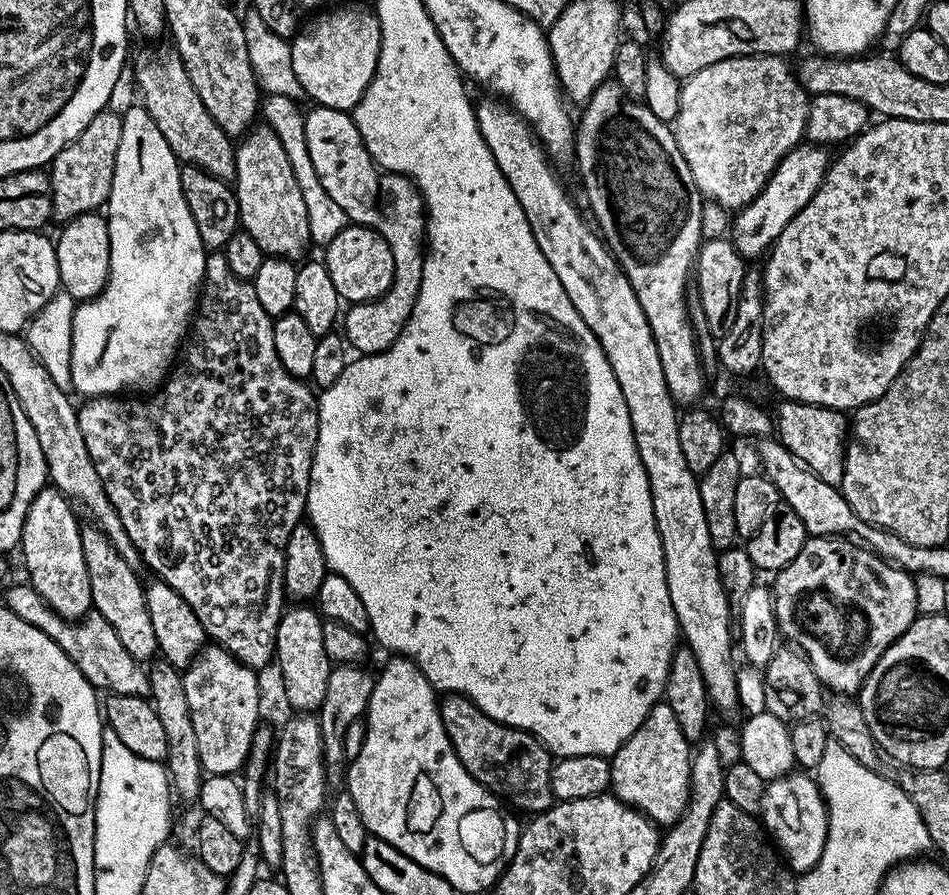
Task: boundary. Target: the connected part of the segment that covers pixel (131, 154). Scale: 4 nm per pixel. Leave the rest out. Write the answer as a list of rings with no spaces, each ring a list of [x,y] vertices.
[[[133,106],[123,113],[122,142],[118,142],[118,154],[114,166],[114,178],[112,189],[108,195],[106,205],[106,219],[108,222],[108,237],[110,238],[110,270],[106,286],[100,291],[99,296],[93,296],[91,300],[77,303],[74,314],[74,326],[72,327],[72,388],[81,392],[81,397],[95,398],[98,396],[115,396],[117,394],[148,394],[159,389],[163,385],[186,337],[190,332],[190,325],[197,311],[198,297],[204,283],[204,257],[206,249],[202,238],[198,238],[198,226],[194,226],[194,218],[190,214],[190,206],[184,197],[184,191],[180,185],[181,161],[170,150],[166,138],[162,138],[162,130],[150,118],[147,108]]]

